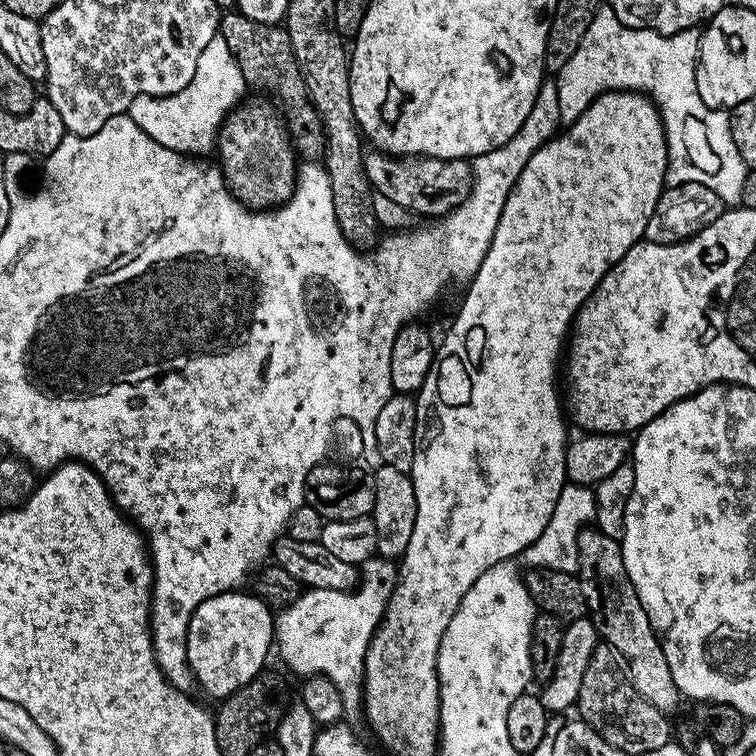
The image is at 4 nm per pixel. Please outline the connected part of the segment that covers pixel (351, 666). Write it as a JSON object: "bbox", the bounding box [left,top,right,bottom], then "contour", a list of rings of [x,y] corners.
{"bbox":[274,557,397,722],"contour":[[[372,557],[360,566],[359,584],[354,590],[307,589],[290,607],[281,609],[274,620],[274,642],[285,664],[302,678],[320,675],[334,683],[342,702],[343,717],[350,722],[356,718],[358,720],[363,715],[365,652],[384,616],[385,606],[392,597],[397,571],[397,565],[391,559]]]}

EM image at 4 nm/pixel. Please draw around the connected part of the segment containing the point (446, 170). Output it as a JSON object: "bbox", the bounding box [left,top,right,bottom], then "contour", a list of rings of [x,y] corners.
{"bbox":[364,150,472,218],"contour":[[[368,150],[364,153],[364,169],[366,178],[372,184],[373,192],[386,194],[393,202],[404,206],[416,218],[439,218],[449,216],[462,202],[468,200],[468,195],[472,192],[472,165],[467,159],[463,160],[443,160],[433,156],[390,156],[386,152],[379,150]]]}

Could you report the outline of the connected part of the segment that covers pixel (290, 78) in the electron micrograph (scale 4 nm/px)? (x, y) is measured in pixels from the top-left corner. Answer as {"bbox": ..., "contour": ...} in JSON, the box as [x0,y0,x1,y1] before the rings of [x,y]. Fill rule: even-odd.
{"bbox":[218,10,326,161],"contour":[[[228,10],[221,15],[218,34],[224,39],[226,46],[230,46],[230,54],[234,54],[242,70],[245,85],[249,89],[257,88],[260,92],[276,96],[275,103],[282,113],[288,134],[292,137],[292,147],[303,159],[305,156],[308,160],[323,161],[326,134],[320,116],[312,105],[312,99],[308,96],[300,64],[294,58],[287,27],[254,22],[254,18],[246,18],[238,10]]]}

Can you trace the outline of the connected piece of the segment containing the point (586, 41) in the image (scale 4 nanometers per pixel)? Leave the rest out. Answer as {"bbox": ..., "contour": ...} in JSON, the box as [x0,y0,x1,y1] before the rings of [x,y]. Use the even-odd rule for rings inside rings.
{"bbox":[555,6,749,206],"contour":[[[601,6],[586,30],[586,38],[582,38],[578,50],[574,50],[570,62],[566,62],[566,66],[555,73],[558,114],[561,125],[567,126],[573,124],[604,92],[644,93],[660,111],[664,123],[668,147],[667,183],[702,182],[702,186],[710,186],[710,190],[714,190],[714,194],[718,194],[726,206],[736,206],[740,204],[742,182],[746,182],[749,169],[742,162],[742,154],[738,154],[738,146],[734,146],[734,138],[730,138],[728,112],[706,106],[706,102],[702,102],[702,94],[698,94],[696,66],[700,63],[700,34],[701,29],[696,26],[681,28],[670,36],[652,32],[649,28],[627,28],[612,8]]]}

